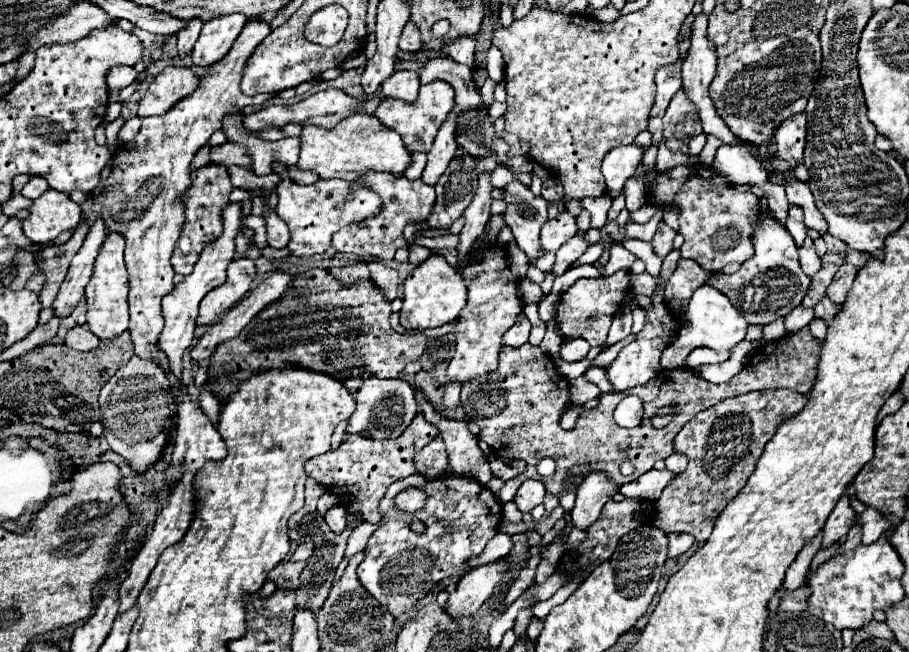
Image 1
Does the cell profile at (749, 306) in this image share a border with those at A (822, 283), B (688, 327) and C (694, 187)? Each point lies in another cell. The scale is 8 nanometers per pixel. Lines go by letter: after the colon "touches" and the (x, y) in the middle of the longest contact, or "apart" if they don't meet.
A: touches (806, 291)
B: touches (730, 301)
C: touches (752, 237)

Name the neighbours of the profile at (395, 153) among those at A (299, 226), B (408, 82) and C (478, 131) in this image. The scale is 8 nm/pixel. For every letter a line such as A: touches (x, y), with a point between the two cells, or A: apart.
A: touches (338, 179)
B: apart
C: apart

